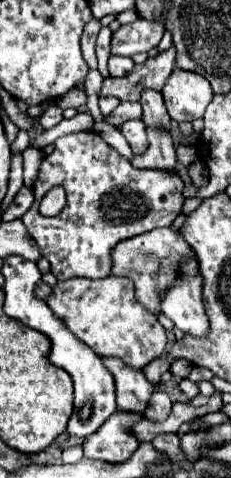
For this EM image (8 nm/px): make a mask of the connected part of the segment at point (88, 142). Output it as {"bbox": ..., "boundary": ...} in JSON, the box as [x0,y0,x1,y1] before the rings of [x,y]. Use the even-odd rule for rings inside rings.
{"bbox":[21,131,183,279],"boundary":[[[81,131],[73,135],[63,135],[55,141],[55,151],[49,157],[43,157],[39,177],[35,181],[33,189],[33,205],[29,211],[21,217],[25,223],[29,235],[37,243],[43,257],[51,263],[51,273],[59,279],[73,279],[73,277],[87,277],[87,279],[103,279],[111,275],[111,251],[119,241],[131,239],[135,235],[147,233],[157,227],[169,227],[175,217],[181,211],[183,205],[183,181],[177,173],[165,175],[165,171],[145,171],[145,169],[133,169],[129,159],[119,155],[113,147],[109,147],[97,133],[93,131]],[[61,185],[67,191],[67,205],[65,209],[55,217],[43,217],[39,215],[39,203],[43,195]]]}

